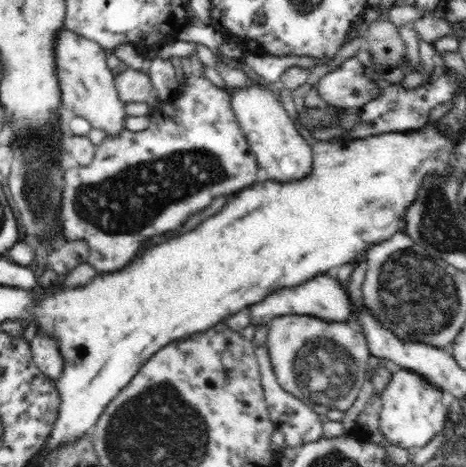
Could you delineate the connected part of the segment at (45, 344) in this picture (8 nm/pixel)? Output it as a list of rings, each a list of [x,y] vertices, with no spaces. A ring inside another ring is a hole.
[[[37,334],[31,342],[33,361],[37,368],[52,380],[58,379],[64,369],[58,340],[47,334]]]

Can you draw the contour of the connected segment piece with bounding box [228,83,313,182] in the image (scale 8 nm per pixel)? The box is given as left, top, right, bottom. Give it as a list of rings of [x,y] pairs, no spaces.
[[[258,83],[244,88],[230,88],[228,91],[236,120],[257,158],[257,164],[266,169],[268,177],[280,182],[297,181],[307,177],[313,165],[310,145],[298,133],[278,97]]]

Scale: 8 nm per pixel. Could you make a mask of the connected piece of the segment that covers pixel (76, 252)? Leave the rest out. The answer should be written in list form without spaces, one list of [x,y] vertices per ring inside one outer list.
[[[78,239],[76,241],[65,241],[65,243],[54,251],[48,253],[48,266],[58,274],[68,274],[79,264],[88,262],[88,241]]]

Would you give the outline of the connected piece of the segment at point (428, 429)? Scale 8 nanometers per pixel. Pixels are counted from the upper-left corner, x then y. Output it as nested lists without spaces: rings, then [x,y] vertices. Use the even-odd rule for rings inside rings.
[[[398,366],[394,370],[388,386],[380,394],[379,429],[391,444],[401,448],[422,448],[444,428],[448,409],[442,403],[443,392],[412,370]]]

